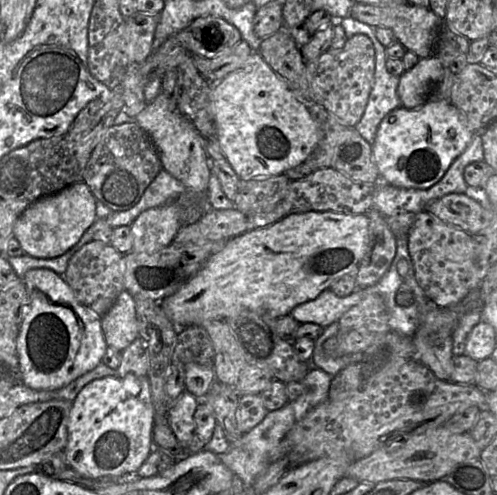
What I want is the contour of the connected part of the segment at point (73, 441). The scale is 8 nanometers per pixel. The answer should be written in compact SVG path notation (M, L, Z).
M128 373L125 377L109 376L87 384L72 402L68 421L68 438L64 453L69 467L83 477L99 478L135 473L154 449L152 428L154 407L147 376Z

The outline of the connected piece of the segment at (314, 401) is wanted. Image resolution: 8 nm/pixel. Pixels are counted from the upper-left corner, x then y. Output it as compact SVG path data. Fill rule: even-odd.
M310 368L303 381L304 392L292 402L296 422L301 421L311 410L328 400L332 376L325 371Z

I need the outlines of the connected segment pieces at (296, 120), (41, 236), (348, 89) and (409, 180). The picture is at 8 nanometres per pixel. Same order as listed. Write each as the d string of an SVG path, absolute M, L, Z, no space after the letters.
M253 51L242 67L227 74L216 83L210 83L210 104L215 123L215 134L217 136L220 149L239 179L249 180L253 178L283 174L286 170L303 163L316 144L317 126L306 105L300 100L295 91L289 87L287 82L265 62L258 51Z
M85 182L73 183L29 205L16 220L13 237L18 240L25 255L44 259L59 257L73 247L96 221L96 201Z
M365 34L347 38L340 49L329 48L318 58L305 61L310 83L311 100L324 106L336 119L347 126L355 126L361 119L374 84L375 48Z
M429 98L413 109L401 105L382 119L372 143L380 179L397 187L430 188L467 148L475 133L479 132L469 127L463 113L449 100Z

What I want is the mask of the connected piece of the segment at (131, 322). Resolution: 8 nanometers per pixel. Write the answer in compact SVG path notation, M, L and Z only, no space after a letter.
M122 291L109 311L101 317L101 326L108 347L124 351L137 337L139 324L134 297Z

